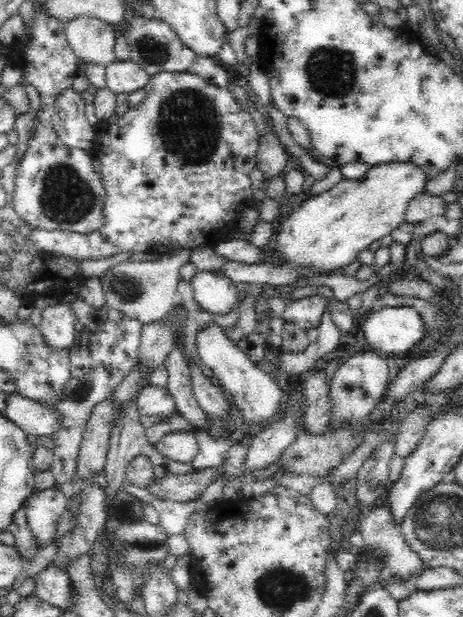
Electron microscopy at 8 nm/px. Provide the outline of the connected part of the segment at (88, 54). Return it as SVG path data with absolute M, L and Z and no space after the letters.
M84 14L72 20L60 20L59 24L74 55L86 65L106 68L117 60L117 35L110 24Z

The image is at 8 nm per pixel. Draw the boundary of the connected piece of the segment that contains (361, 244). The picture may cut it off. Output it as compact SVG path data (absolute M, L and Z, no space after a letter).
M395 162L373 166L360 180L343 178L331 190L315 197L308 196L298 210L287 216L286 222L282 220L282 224L279 224L280 230L276 234L276 246L272 248L272 260L276 264L288 265L288 268L300 273L300 278L304 278L304 274L309 276L314 273L314 276L320 276L344 270L348 264L357 260L359 254L367 249L371 242L388 236L405 222L408 202L426 192L426 182L424 172L416 168L416 165Z

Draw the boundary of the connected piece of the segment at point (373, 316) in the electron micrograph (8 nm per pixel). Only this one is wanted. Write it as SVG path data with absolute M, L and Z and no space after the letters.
M381 306L357 323L366 342L383 355L407 354L427 332L420 313L408 306Z

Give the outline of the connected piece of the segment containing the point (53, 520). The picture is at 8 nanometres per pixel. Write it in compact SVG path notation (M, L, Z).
M57 487L44 489L42 491L36 490L35 495L27 500L26 517L28 518L28 525L35 537L36 544L40 547L48 546L55 538L57 525L60 516L64 514L68 503L68 498Z

